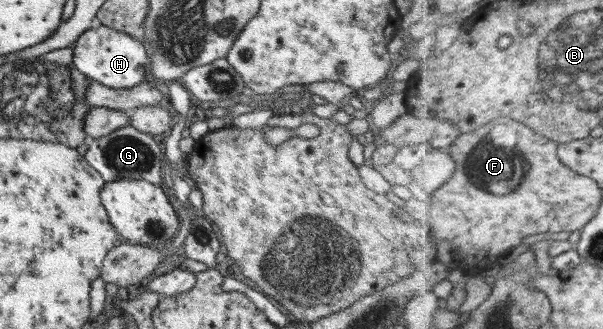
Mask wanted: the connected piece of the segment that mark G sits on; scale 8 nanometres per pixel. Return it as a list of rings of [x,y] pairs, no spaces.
[[[128,125],[110,132],[106,136],[89,140],[83,158],[92,169],[100,174],[104,182],[127,178],[128,180],[142,179],[150,184],[160,185],[162,155],[162,144],[156,144],[152,135],[138,132]]]

